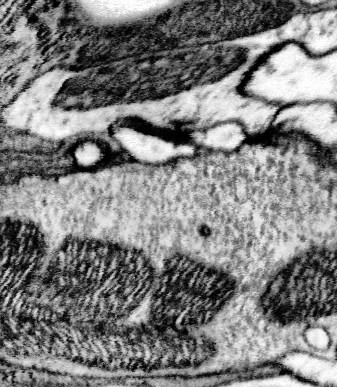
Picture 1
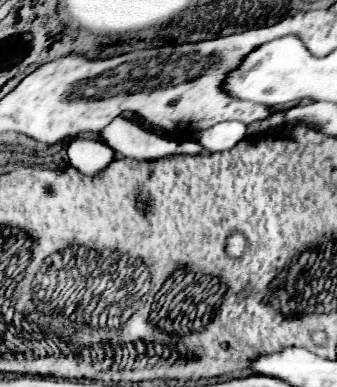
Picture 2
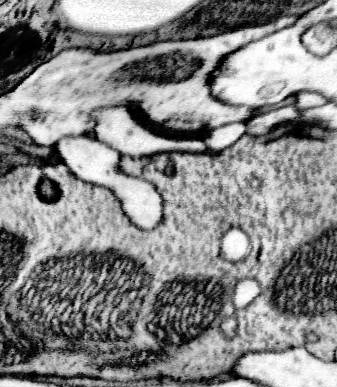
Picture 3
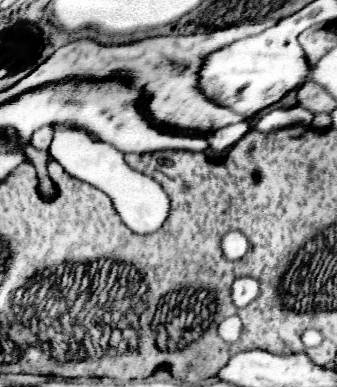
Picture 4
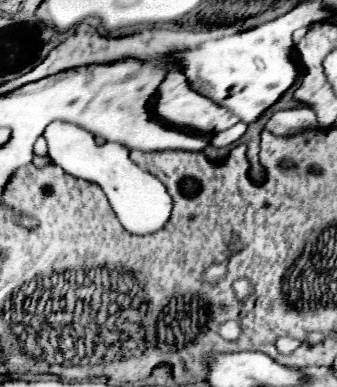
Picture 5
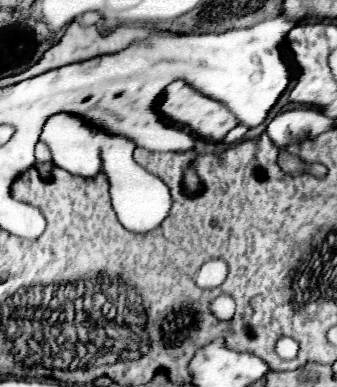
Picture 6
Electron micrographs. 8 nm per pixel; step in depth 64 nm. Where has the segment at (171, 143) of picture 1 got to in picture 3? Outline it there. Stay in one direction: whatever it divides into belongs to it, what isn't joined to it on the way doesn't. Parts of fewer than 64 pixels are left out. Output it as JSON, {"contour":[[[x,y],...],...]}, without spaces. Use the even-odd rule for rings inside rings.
{"contour":[[[112,106],[112,108],[100,108],[98,112],[94,112],[98,124],[94,128],[94,134],[100,142],[108,144],[110,148],[118,150],[122,156],[134,156],[134,158],[142,158],[142,156],[152,156],[152,154],[160,154],[160,152],[204,152],[206,144],[200,142],[198,138],[182,138],[182,140],[170,140],[150,128],[146,128],[144,124],[140,124],[132,112],[126,106]]]}

